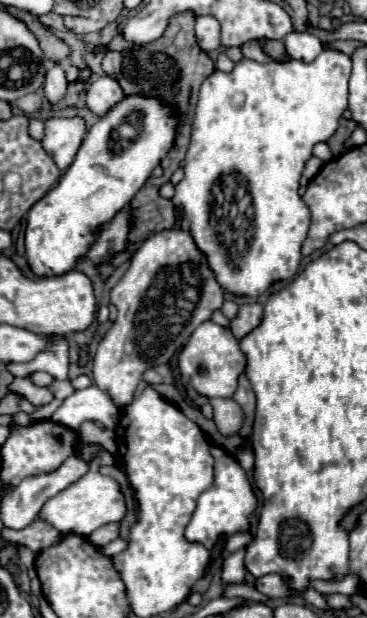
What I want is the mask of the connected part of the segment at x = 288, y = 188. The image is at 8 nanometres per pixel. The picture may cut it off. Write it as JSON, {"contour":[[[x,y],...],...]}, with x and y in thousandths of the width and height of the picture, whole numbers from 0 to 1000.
{"contour":[[[877,81],[872,91],[834,104],[817,97],[796,97],[785,94],[779,100],[757,100],[757,97],[736,97],[725,104],[703,104],[692,97],[659,94],[632,117],[599,117],[583,113],[578,123],[567,123],[556,129],[556,136],[545,139],[545,155],[540,155],[540,168],[534,168],[534,181],[523,191],[523,214],[518,214],[518,233],[512,233],[512,246],[501,256],[501,288],[490,298],[480,298],[480,314],[469,320],[474,333],[490,340],[496,350],[496,369],[518,372],[534,398],[567,414],[567,427],[589,443],[594,460],[632,472],[632,476],[665,476],[665,479],[708,479],[741,456],[752,453],[779,453],[796,443],[807,443],[812,430],[817,430],[817,398],[839,379],[845,369],[845,340],[839,333],[823,327],[817,314],[812,314],[812,301],[817,301],[817,285],[828,275],[828,265],[850,256],[850,239],[866,230],[888,230],[921,207],[921,194],[932,191],[943,172],[948,172],[948,126],[954,126],[954,91],[932,87],[926,81]]]}

